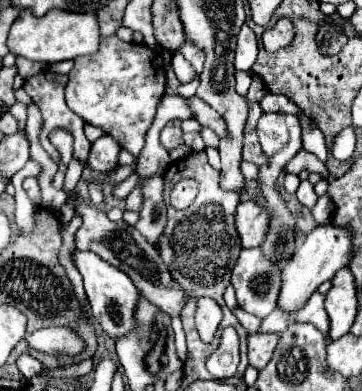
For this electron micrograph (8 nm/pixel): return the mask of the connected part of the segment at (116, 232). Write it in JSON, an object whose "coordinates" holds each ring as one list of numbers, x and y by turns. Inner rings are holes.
{"coordinates":[[77,205,77,213,83,217,83,225,75,233,75,245,79,251,93,251,101,259,105,259,109,265,117,267,119,271,125,271,141,295,145,295,153,305,157,305,167,315,179,315,185,305,185,293,183,289,171,279,165,263,157,255,157,251,149,245,149,241,135,229,129,227,125,221,111,223,107,215,99,209]]}

